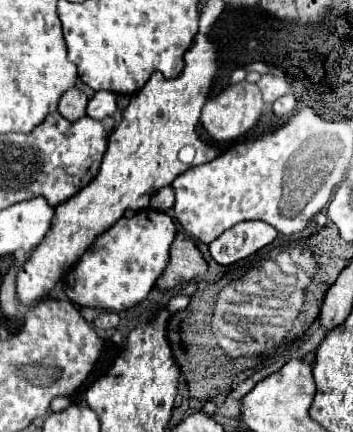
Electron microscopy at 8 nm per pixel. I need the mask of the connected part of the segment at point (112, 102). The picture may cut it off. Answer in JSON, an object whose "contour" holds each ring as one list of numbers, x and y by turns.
{"contour":[[98,91,90,103,88,103,88,117,92,119,98,119,102,121,104,117,112,117,118,109,118,103,116,103,116,93,110,93,110,91]]}

